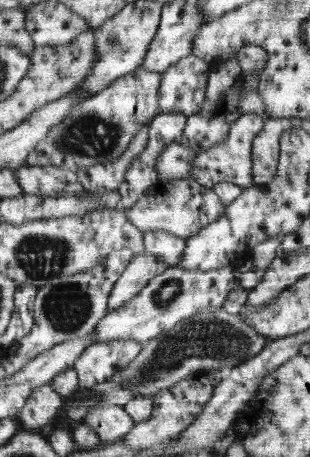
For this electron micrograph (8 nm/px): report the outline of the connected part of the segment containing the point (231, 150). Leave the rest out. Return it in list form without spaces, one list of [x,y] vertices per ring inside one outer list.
[[[257,113],[243,114],[233,125],[225,142],[197,155],[192,178],[210,189],[224,182],[242,186],[244,191],[249,189],[250,186],[254,186],[254,141],[257,135],[265,129],[265,121],[264,115]]]

